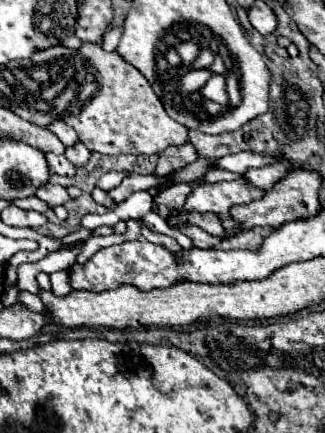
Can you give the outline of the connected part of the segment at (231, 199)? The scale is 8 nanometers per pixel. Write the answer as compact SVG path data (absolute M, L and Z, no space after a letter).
M195 181L191 183L191 193L181 209L171 211L169 217L179 213L215 213L225 229L225 237L235 237L241 233L239 223L231 217L233 205L247 205L259 197L263 197L263 189L253 187L249 181L219 181L219 183L205 183Z

